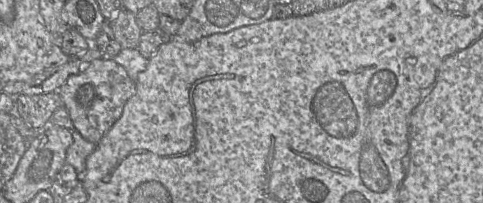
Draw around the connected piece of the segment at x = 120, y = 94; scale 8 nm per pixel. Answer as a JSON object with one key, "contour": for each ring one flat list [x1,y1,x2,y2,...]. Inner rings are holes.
{"contour":[[113,58,92,61,80,73,68,77,58,90,75,129,88,141,98,144,121,117,126,102,135,94,136,83]]}

